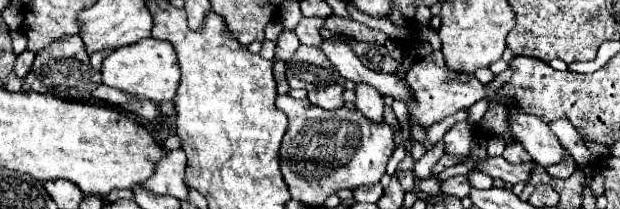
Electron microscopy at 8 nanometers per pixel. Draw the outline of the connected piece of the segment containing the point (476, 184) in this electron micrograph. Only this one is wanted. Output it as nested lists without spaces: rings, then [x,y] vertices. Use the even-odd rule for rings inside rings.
[[[469,172],[467,180],[473,188],[491,188],[493,186],[493,178],[489,178],[489,174],[483,174],[483,172]]]

